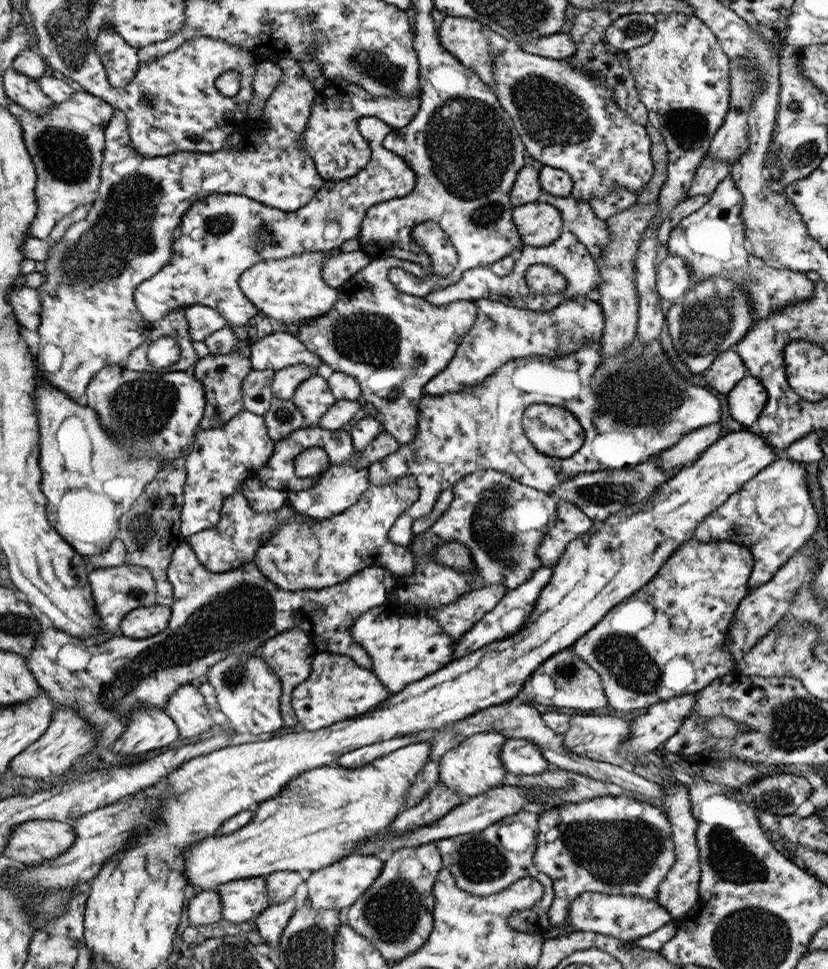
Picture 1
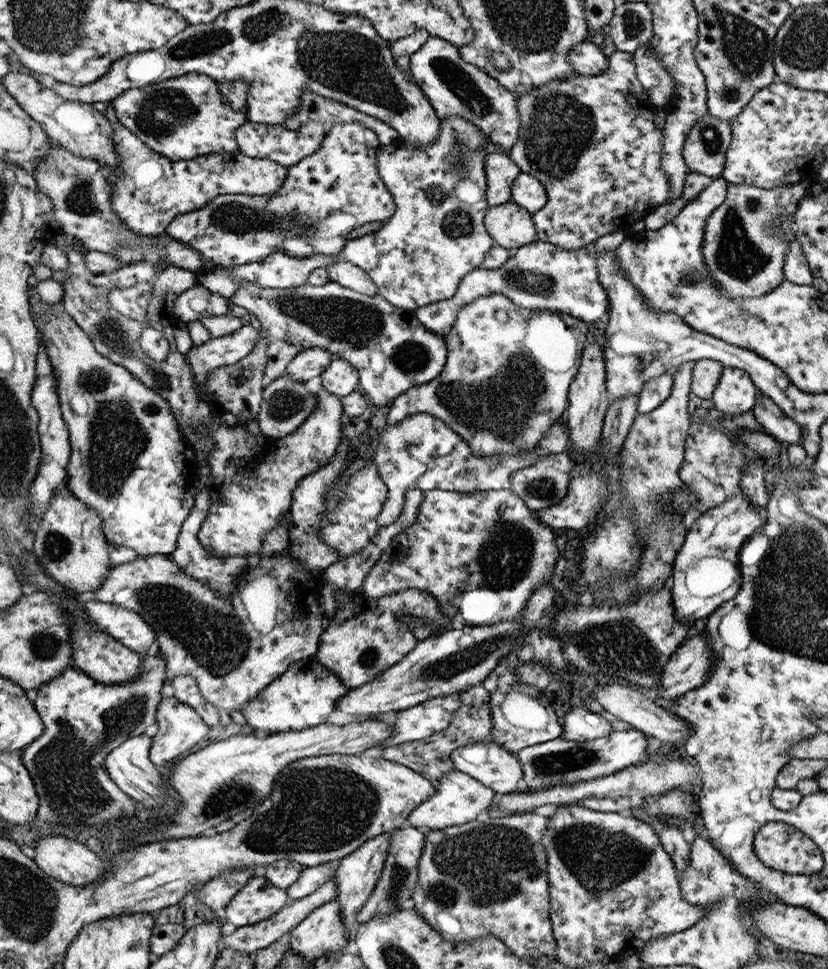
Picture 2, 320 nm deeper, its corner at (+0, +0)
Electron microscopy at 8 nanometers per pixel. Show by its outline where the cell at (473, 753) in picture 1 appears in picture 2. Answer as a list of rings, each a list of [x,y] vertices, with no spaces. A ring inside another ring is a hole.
[[[458,770],[445,774],[434,784],[436,793],[408,816],[406,824],[409,826],[416,828],[427,826],[431,831],[434,831],[443,830],[450,826],[460,826],[468,822],[472,823],[480,812],[490,810],[492,800],[496,795],[496,792],[475,778]]]

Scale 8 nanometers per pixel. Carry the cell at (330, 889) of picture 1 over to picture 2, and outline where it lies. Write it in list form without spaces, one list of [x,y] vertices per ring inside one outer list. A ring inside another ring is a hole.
[[[332,876],[316,892],[309,894],[306,898],[294,901],[293,903],[290,902],[279,913],[273,914],[270,918],[256,924],[228,929],[223,936],[224,946],[230,950],[239,950],[239,952],[246,953],[266,948],[283,937],[284,934],[290,933],[296,925],[300,924],[300,921],[304,921],[310,916],[312,910],[319,908],[320,905],[328,904],[331,900],[334,901],[338,896],[340,896],[338,881]]]

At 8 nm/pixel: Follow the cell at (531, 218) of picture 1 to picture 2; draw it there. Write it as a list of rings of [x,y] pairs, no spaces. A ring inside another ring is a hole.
[[[512,200],[488,210],[486,227],[497,247],[512,251],[538,240],[533,214]]]

